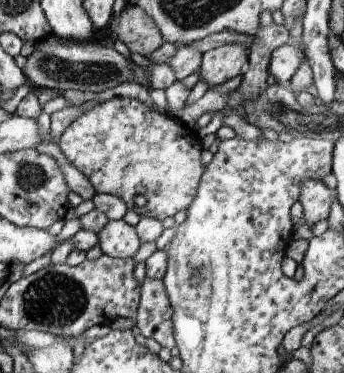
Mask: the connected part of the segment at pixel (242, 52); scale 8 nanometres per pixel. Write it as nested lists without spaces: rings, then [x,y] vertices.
[[[230,44],[204,52],[198,69],[199,79],[204,80],[210,88],[230,81],[241,73],[244,62],[248,60],[248,49],[242,44]]]

